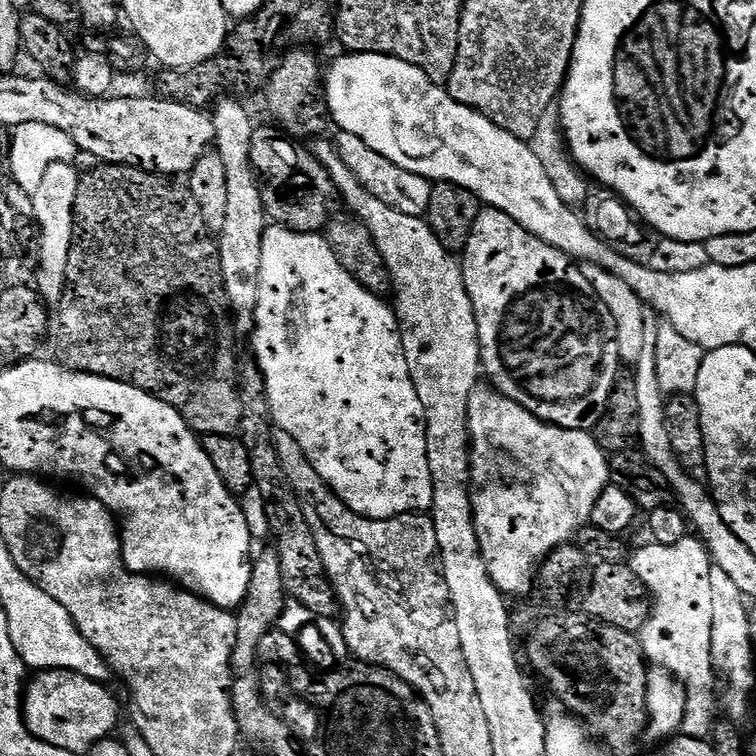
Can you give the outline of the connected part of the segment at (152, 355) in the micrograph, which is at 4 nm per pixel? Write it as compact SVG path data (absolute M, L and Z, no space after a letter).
M100 164L93 172L84 172L80 177L78 198L74 202L74 234L68 259L68 283L64 289L64 299L59 301L60 308L60 356L59 363L71 372L85 372L91 376L105 376L108 380L117 380L134 386L178 410L193 432L201 437L236 436L240 432L242 402L238 383L238 363L236 364L236 340L238 333L234 327L232 315L225 312L224 289L221 287L220 266L216 253L219 243L213 233L208 231L194 202L192 192L183 183L144 172L141 168L131 168L125 164Z

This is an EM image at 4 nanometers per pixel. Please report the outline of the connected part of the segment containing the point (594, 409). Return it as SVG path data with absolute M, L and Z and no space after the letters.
M484 206L481 207L478 218L474 222L474 230L470 234L467 246L463 250L462 267L464 269L466 290L470 294L470 302L474 306L474 318L478 322L480 362L487 379L488 376L492 379L489 380L491 387L498 389L500 393L511 400L516 396L518 398L528 396L530 400L534 400L534 402L538 402L542 406L550 406L550 396L558 396L558 394L564 400L572 400L572 402L588 400L590 402L590 416L596 416L601 420L606 414L608 399L612 393L613 386L616 384L616 377L621 371L622 365L618 354L616 331L610 318L610 310L606 310L606 306L598 298L594 286L590 286L590 282L586 282L586 278L580 269L580 264L574 262L571 256L554 250L554 246L534 238L534 234L530 234L522 225L514 222L514 218L510 218L502 210Z

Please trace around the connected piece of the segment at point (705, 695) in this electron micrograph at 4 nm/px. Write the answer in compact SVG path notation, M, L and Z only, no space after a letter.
M699 538L674 542L674 546L645 544L645 548L637 552L635 549L630 556L634 574L642 578L652 595L652 613L638 633L640 648L653 665L665 668L686 690L686 714L680 732L690 738L708 740L718 720L718 671L711 656L712 556Z

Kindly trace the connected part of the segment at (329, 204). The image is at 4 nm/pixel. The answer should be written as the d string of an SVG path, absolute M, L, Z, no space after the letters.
M257 127L250 142L252 169L260 181L265 217L273 225L295 232L323 233L330 214L337 211L336 186L307 147L299 148L295 139L285 138L275 127L272 128Z

